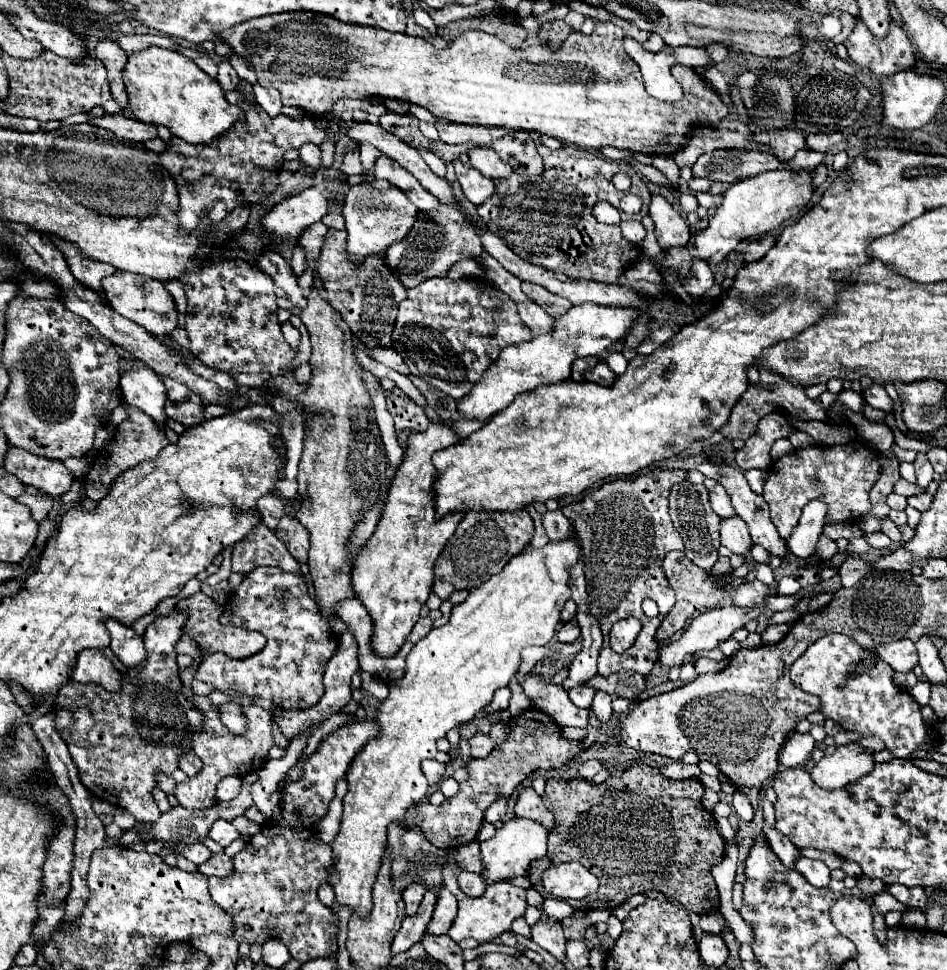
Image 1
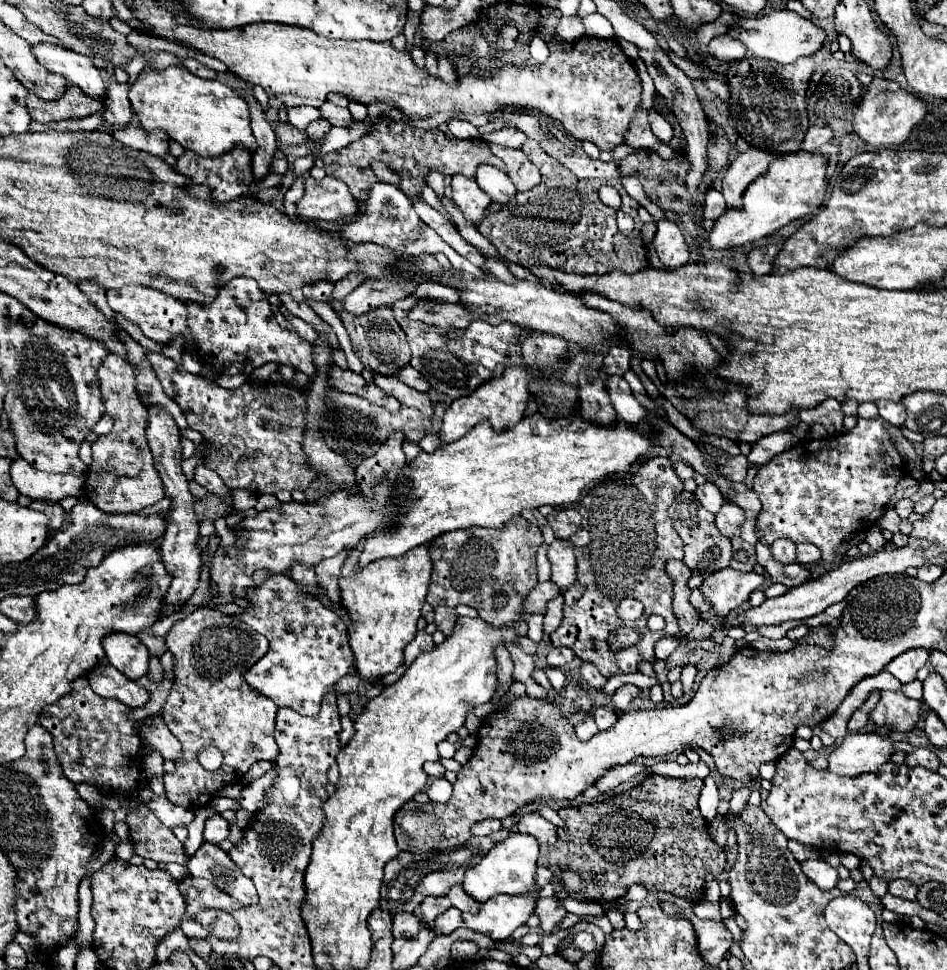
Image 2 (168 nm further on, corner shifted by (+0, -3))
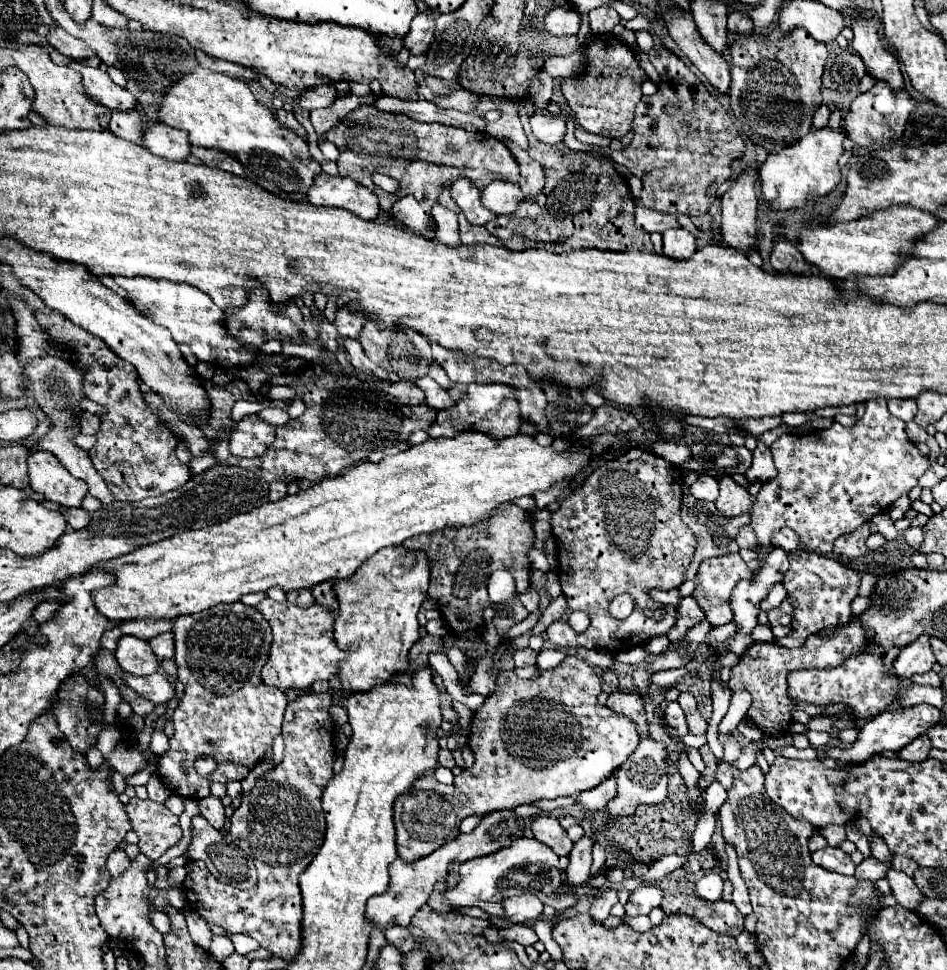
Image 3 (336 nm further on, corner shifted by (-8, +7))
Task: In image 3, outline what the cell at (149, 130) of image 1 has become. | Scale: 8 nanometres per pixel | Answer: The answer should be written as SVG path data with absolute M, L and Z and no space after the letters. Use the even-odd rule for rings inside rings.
M156 121L144 131L142 139L144 139L144 147L154 155L172 161L184 161L190 155L188 133L182 129L174 129Z

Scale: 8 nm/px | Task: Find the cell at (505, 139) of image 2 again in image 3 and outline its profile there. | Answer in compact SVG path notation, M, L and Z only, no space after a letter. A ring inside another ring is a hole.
M534 113L530 115L530 125L534 137L544 143L560 143L566 133L566 121L562 117Z

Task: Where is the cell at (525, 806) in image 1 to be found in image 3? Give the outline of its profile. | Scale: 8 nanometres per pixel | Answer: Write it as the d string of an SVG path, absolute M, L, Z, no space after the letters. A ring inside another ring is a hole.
M538 815L532 821L532 833L538 841L552 847L552 851L556 855L568 855L570 849L572 849L572 841L570 841L570 837L566 835L566 829L560 825L560 821L556 817Z

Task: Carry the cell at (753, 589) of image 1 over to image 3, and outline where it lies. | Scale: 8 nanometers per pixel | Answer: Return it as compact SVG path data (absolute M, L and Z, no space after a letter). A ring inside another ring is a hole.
M738 553L702 561L698 569L700 583L696 585L692 595L704 609L710 625L716 627L732 621L732 609L730 609L732 589L742 579L752 579L752 575L754 573L748 569L746 561Z

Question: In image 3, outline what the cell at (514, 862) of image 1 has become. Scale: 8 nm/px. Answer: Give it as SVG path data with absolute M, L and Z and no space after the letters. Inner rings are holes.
M518 837L512 841L510 847L462 863L458 887L446 891L444 897L450 901L452 907L464 907L464 905L474 905L478 901L500 903L502 897L520 895L520 893L534 893L540 897L544 905L552 905L558 911L576 905L574 891L568 889L564 873L558 867L558 855L542 841L536 841L534 837Z

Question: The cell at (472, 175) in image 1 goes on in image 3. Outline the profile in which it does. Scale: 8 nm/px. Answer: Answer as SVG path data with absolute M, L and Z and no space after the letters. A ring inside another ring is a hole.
M458 177L452 183L452 199L472 225L486 225L496 219L496 215L482 205L482 191L468 177Z

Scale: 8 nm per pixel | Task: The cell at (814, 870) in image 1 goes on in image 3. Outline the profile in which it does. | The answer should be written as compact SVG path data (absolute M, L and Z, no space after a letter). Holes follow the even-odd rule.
M824 847L812 853L812 861L828 871L836 871L842 875L854 875L856 865L852 863L850 855L846 855L842 849L838 847Z

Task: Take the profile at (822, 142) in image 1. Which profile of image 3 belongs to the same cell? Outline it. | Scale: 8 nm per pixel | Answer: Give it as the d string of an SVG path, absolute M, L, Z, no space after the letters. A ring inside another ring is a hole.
M820 105L820 109L814 113L814 129L826 127L828 119L830 119L830 109L826 105Z

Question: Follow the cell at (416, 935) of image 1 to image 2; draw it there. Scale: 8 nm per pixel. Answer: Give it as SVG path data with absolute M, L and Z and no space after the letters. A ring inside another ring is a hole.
M426 897L420 905L420 913L424 915L426 921L434 921L440 913L444 913L450 907L448 897Z

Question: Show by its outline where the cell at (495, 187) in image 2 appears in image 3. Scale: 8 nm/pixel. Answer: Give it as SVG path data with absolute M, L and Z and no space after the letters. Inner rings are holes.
M494 179L484 191L482 191L482 203L494 211L496 215L504 215L504 213L514 213L516 205L524 199L520 185L518 183L510 183L510 181L502 181L502 179Z

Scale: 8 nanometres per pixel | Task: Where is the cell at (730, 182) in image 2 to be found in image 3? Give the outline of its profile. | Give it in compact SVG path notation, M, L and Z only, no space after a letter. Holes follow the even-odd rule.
M744 169L722 195L722 239L740 251L756 247L756 171Z

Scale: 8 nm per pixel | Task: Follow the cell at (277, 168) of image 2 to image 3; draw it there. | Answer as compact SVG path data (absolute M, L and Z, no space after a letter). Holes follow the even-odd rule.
M204 67L186 73L180 81L168 87L162 97L158 121L188 131L192 145L232 151L244 165L248 179L282 199L304 201L314 183L314 175L322 171L310 155L308 143L284 127L268 107L260 105L246 81Z

